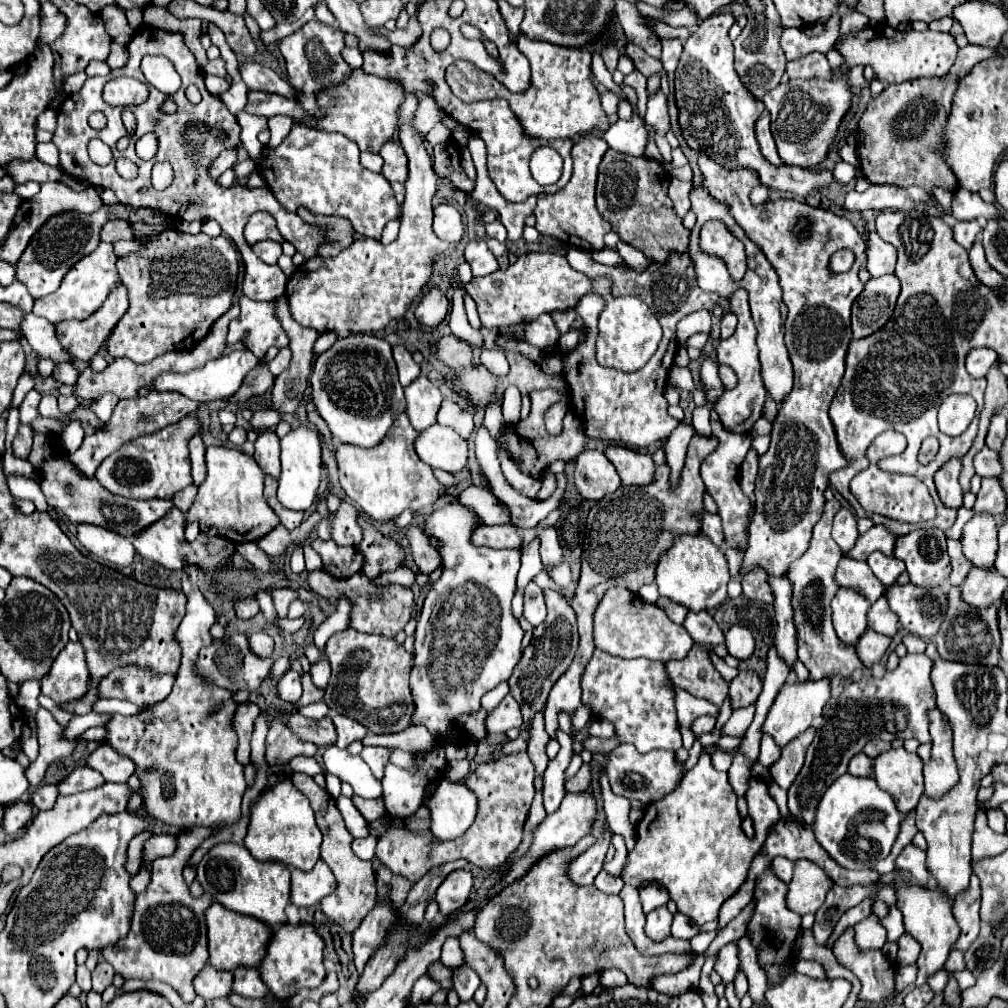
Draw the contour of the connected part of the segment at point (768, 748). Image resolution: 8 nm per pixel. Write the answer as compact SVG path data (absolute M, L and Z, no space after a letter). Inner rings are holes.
M765 734L763 740L761 740L761 754L759 754L759 762L769 768L769 764L773 764L777 760L777 756L781 754L781 748L775 744L773 736Z

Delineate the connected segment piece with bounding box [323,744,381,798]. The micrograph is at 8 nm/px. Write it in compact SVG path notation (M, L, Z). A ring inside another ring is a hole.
M333 744L325 750L323 762L327 772L335 774L343 782L349 782L357 796L381 798L381 782L371 774L369 766L361 760L361 756L353 756Z

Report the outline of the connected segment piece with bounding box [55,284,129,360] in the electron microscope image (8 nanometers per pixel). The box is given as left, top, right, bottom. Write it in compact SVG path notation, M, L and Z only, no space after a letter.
M117 284L117 288L111 290L107 300L95 314L91 314L87 320L59 322L55 324L55 334L61 346L71 352L71 356L91 360L103 346L105 336L113 332L117 320L121 320L127 308L129 308L127 288L123 284Z

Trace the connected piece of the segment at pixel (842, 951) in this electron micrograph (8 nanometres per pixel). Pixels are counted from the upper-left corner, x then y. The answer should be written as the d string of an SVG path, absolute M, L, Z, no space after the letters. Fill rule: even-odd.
M853 927L847 928L835 942L833 954L861 980L861 1002L881 1004L895 994L895 962L885 958L881 950L859 950Z

